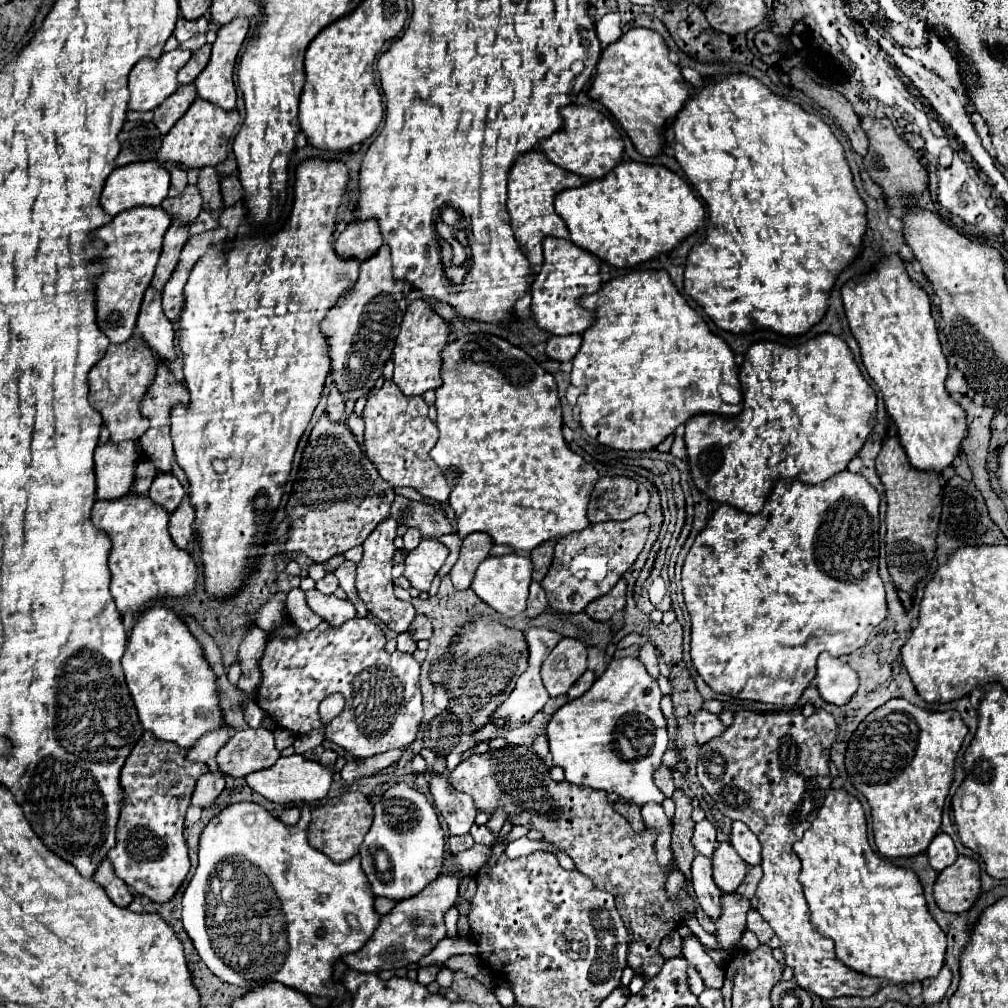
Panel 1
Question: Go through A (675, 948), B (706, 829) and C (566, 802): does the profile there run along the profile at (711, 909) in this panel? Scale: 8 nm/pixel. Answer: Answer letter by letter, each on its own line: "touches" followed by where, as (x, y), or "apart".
A: apart
B: touches (704, 854)
C: touches (696, 902)

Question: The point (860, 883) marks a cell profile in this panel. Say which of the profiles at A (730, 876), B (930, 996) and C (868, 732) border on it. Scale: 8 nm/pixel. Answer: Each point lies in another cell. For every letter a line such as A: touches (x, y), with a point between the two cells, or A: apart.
A: apart
B: touches (933, 976)
C: touches (882, 856)

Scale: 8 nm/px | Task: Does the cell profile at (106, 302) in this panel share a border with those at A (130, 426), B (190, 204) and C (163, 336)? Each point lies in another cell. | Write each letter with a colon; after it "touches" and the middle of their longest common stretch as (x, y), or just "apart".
A: touches (122, 342)
B: touches (166, 211)
C: touches (140, 308)

